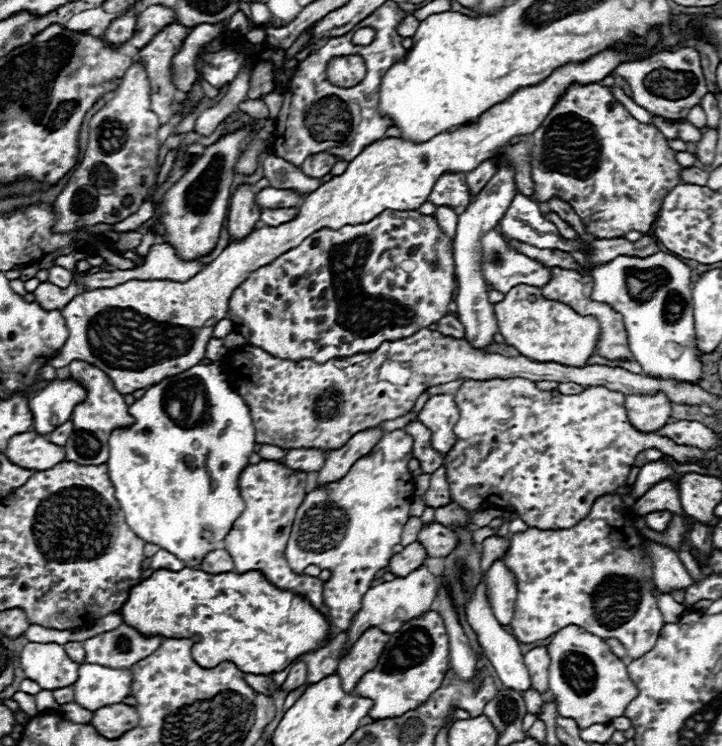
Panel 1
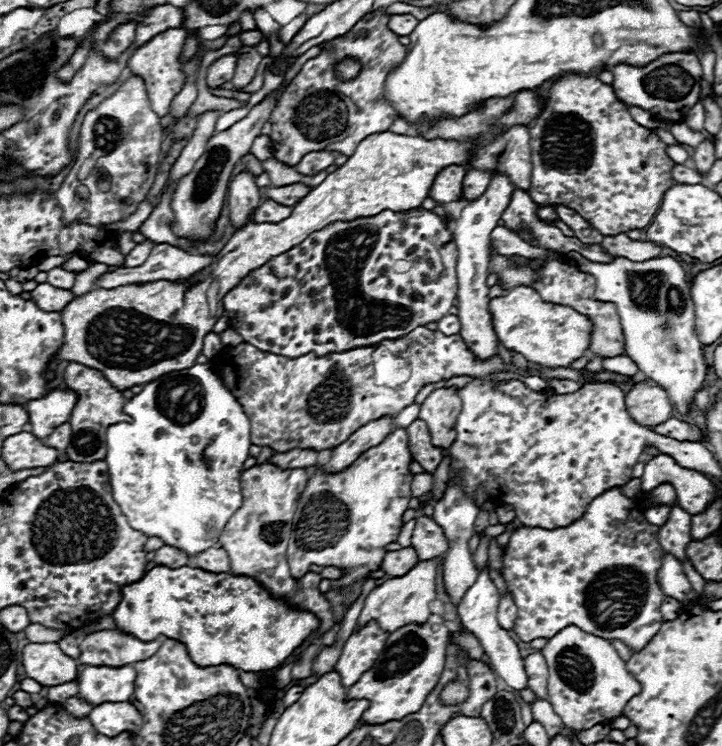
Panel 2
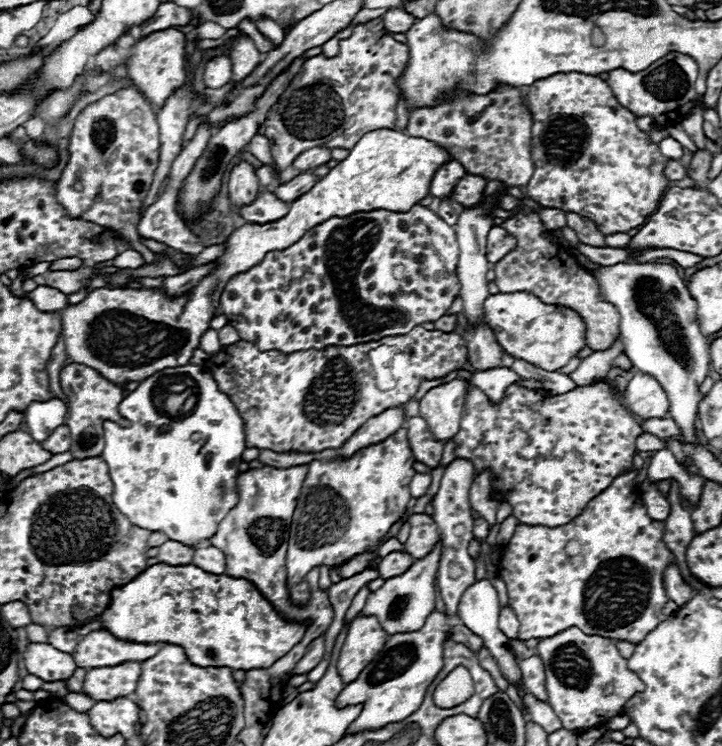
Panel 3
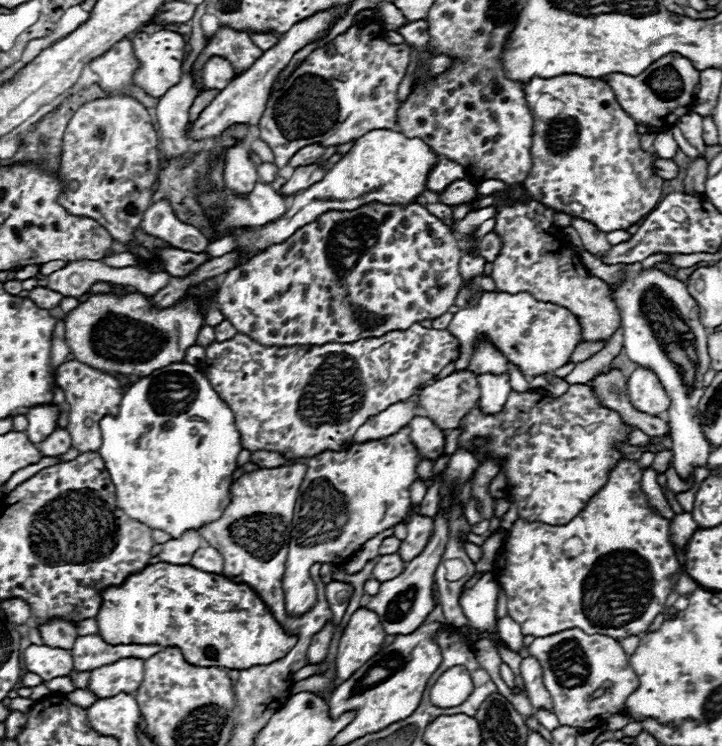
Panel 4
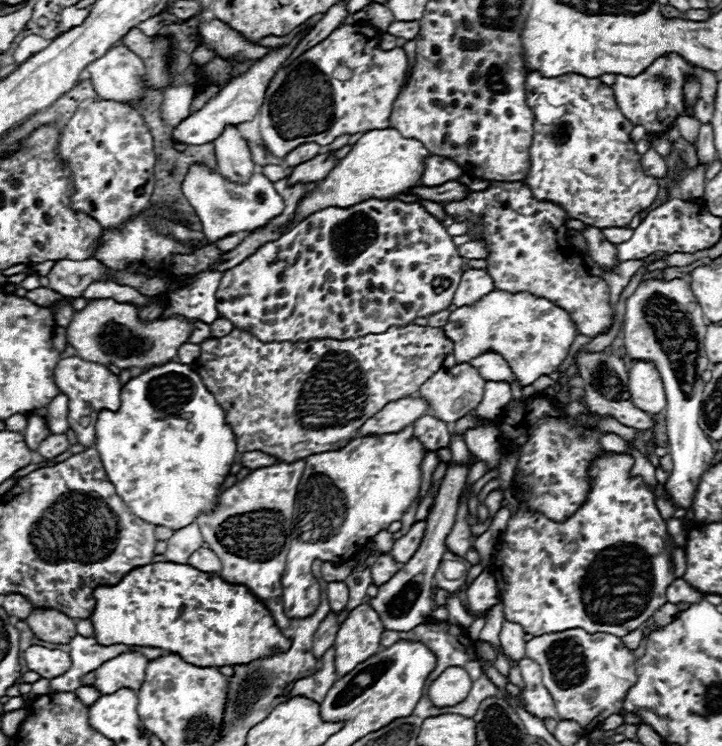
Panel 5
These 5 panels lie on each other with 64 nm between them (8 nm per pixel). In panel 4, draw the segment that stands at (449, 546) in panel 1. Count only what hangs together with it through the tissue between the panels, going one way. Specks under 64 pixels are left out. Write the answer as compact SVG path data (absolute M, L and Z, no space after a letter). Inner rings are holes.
M420 514L410 516L408 536L406 536L406 540L402 540L400 550L398 550L400 556L404 556L404 560L414 560L426 548L432 532L434 532L434 520L432 518L420 516Z

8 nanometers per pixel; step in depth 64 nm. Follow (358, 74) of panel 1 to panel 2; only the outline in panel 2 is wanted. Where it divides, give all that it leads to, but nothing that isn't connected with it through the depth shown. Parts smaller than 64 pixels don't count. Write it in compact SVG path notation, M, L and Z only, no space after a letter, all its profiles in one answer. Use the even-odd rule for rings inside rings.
M346 58L340 64L336 64L334 70L336 70L338 78L342 78L342 80L354 80L360 74L360 62L352 60L352 58Z

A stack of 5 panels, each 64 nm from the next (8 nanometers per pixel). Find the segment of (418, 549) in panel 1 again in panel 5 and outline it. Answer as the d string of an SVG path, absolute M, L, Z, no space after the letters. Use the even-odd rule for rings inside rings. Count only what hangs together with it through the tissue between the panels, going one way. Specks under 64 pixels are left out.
M380 554L376 558L376 562L370 566L370 572L372 572L372 582L376 586L388 582L396 572L400 570L400 564L390 556L390 554Z

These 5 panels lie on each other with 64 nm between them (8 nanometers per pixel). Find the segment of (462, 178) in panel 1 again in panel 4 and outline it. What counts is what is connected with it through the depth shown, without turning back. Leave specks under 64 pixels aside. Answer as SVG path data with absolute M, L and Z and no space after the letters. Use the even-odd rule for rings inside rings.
M442 158L442 160L436 164L436 168L432 168L432 172L428 174L426 188L432 190L432 192L436 192L436 194L440 194L440 192L444 192L452 182L462 180L462 178L466 178L466 170L464 170L460 164L452 162L452 160L448 160L448 158Z

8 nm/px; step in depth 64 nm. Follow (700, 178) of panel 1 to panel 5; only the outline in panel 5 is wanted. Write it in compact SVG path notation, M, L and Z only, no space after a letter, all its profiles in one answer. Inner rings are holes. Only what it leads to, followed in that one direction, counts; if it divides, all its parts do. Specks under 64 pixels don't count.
M648 150L642 158L642 168L644 172L648 172L648 176L654 178L666 178L668 176L668 164L664 162L664 158L660 154L656 154L654 150Z

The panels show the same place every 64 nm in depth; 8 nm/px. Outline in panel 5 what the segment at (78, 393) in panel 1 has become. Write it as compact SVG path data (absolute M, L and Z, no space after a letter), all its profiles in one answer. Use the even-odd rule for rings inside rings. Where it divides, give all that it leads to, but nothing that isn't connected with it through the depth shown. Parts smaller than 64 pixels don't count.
M34 410L28 414L28 426L26 426L26 436L24 436L28 448L36 450L40 446L40 440L44 440L44 436L50 436L46 418L38 410Z

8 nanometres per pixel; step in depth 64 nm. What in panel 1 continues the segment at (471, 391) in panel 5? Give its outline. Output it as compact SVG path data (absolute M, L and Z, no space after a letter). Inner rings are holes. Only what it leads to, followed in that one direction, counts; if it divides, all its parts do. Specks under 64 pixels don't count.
M438 394L428 398L426 406L418 414L418 420L432 432L432 448L442 456L454 446L454 424L458 420L458 408L450 394Z

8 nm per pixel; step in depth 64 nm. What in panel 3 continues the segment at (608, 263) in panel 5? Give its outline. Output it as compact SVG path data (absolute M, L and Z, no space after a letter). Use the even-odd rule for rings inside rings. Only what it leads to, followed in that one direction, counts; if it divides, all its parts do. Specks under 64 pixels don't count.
M566 212L566 226L570 226L576 234L578 234L578 240L588 244L588 246L606 246L604 244L604 234L590 222L590 220L584 220L580 214L576 212Z

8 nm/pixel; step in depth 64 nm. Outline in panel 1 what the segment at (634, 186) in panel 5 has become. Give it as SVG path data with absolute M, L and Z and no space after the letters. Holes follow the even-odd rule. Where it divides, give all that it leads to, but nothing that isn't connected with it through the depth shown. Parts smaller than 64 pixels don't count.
M574 84L572 88L568 88L568 92L558 100L556 108L552 108L552 112L546 116L544 124L540 124L540 128L532 136L534 136L534 146L532 146L530 166L532 166L532 180L534 180L534 198L540 200L540 202L548 202L552 196L566 200L574 208L574 212L580 216L582 224L586 226L586 232L594 234L596 238L620 238L620 236L624 236L630 230L636 230L640 234L648 234L652 230L652 226L656 224L656 220L658 220L658 214L662 210L664 196L676 184L682 184L682 178L680 178L682 166L676 160L676 150L672 150L668 146L666 136L654 124L642 124L636 118L632 118L632 114L612 96L610 88L608 86L602 86L602 84L588 84L588 86Z

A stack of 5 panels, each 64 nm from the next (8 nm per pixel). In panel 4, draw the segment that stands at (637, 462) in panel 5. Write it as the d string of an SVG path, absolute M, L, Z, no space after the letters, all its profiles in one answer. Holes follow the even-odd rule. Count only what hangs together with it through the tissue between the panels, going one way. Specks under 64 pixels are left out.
M648 468L648 470L642 472L642 490L644 490L644 494L646 494L648 504L650 504L652 510L656 510L666 520L670 520L674 516L674 510L670 508L664 492L662 492L662 488L658 486L656 472L652 472L652 468Z

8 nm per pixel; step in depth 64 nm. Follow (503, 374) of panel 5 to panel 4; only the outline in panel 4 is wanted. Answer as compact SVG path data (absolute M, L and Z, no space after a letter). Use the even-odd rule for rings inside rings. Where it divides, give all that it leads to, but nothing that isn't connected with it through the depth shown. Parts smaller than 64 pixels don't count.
M482 336L474 346L468 370L474 374L504 374L508 368L504 354L486 336Z

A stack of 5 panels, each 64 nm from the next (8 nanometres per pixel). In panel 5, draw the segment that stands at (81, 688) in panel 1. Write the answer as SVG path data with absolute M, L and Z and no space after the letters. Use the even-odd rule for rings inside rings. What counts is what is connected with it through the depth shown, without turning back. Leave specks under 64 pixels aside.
M124 652L96 668L96 680L92 686L100 694L114 694L120 688L138 690L144 682L146 666L148 658L138 652Z

